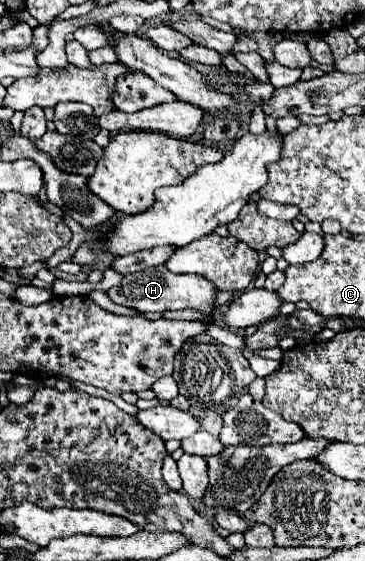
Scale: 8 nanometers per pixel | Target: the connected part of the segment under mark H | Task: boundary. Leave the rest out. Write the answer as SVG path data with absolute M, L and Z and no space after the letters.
M156 266L152 270L142 270L136 274L126 274L120 282L120 286L110 288L106 296L120 306L128 306L140 312L164 312L164 310L184 310L184 308L196 308L202 310L204 314L214 312L214 298L216 290L212 284L196 274L172 274L164 266Z

